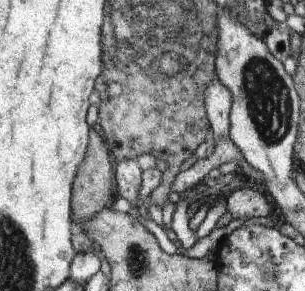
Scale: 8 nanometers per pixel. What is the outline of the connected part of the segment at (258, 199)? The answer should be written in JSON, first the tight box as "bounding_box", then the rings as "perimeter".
{"bounding_box":[227,187,271,218],"perimeter":[[[249,187],[234,190],[227,199],[227,210],[234,218],[255,218],[255,216],[269,216],[271,202],[261,192]]]}

